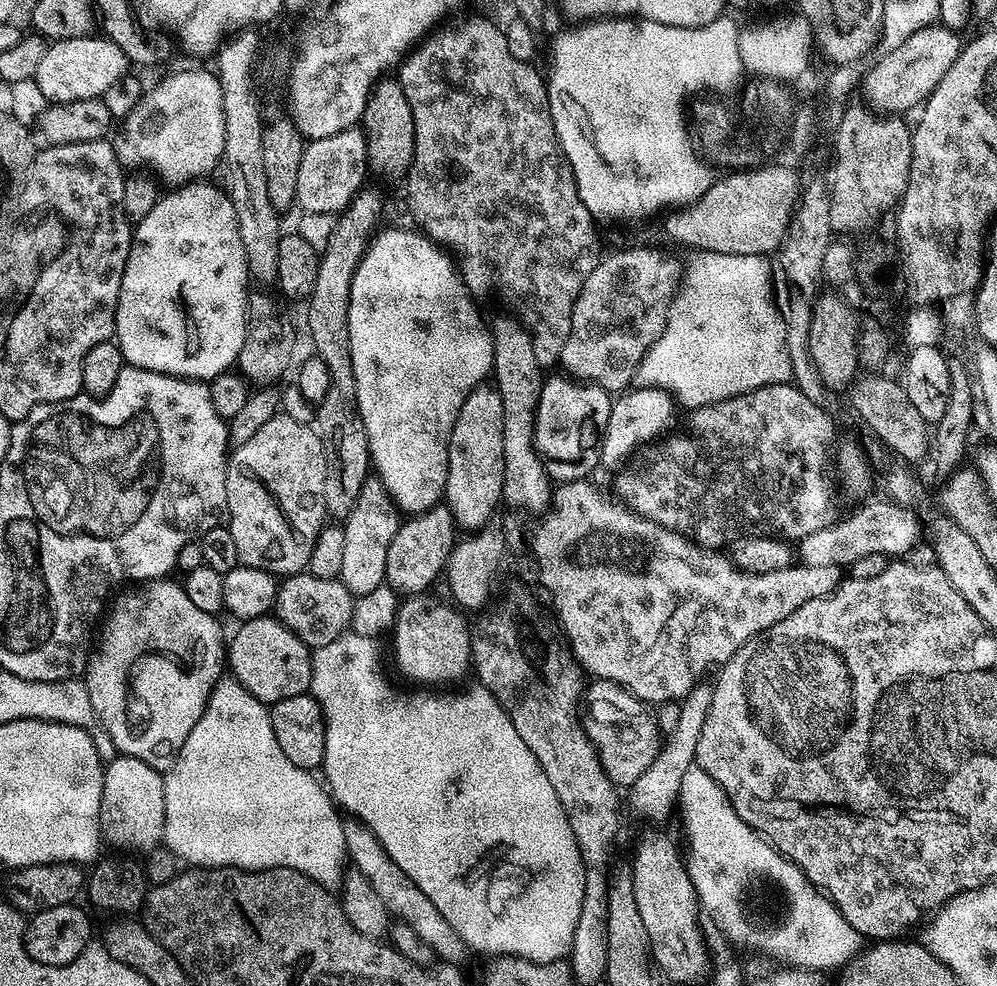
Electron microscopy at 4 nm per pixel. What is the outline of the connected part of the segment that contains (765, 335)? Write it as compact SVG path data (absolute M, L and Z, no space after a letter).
M699 250L691 254L688 265L683 265L678 291L668 309L666 330L644 355L636 371L635 383L641 388L660 389L671 394L688 410L707 408L755 388L789 383L792 367L786 350L786 322L781 305L776 305L772 297L773 261L767 255L731 256Z

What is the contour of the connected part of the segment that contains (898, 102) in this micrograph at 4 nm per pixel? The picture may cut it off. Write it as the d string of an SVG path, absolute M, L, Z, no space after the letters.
M936 26L931 29L932 44L936 48L924 48L923 31L911 34L900 46L894 46L884 52L885 56L863 73L862 91L877 113L904 114L911 108L919 109L928 96L942 82L946 70L954 66L962 47L962 40L955 31L945 26Z

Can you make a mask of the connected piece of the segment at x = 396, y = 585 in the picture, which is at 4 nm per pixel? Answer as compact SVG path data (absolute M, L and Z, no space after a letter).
M437 506L429 512L405 519L394 534L394 542L390 542L390 550L386 553L385 585L400 598L427 593L428 587L439 576L441 579L445 571L448 556L458 540L456 532L458 533L457 522L452 516L452 511L446 506Z

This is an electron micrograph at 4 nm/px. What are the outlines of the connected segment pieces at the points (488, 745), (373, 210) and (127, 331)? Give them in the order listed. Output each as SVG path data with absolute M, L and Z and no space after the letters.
M349 630L344 635L334 638L334 642L326 642L326 646L312 652L312 687L310 695L322 706L324 725L326 726L326 750L322 773L328 779L336 800L360 823L375 834L378 842L386 850L386 854L438 906L438 914L454 926L464 943L473 953L485 952L491 958L501 956L519 957L521 960L532 960L535 964L549 964L555 960L564 960L571 953L574 942L574 930L578 922L578 914L582 910L583 883L578 882L578 856L570 843L572 831L568 829L568 819L562 810L562 802L558 802L558 794L554 794L554 786L550 786L550 778L542 770L538 758L518 738L518 730L514 730L514 722L506 714L506 710L483 686L468 688L465 692L399 692L384 677L384 668L379 664L380 656L376 653L377 641L360 637Z
M361 190L343 212L339 213L335 230L323 249L316 266L316 281L308 304L308 336L312 339L315 355L320 356L330 370L330 390L326 398L315 405L314 427L326 454L326 490L324 510L333 521L348 519L362 486L370 479L370 457L368 435L358 410L358 386L354 382L354 366L350 358L350 326L348 325L348 303L350 286L360 259L370 247L370 241L377 231L380 211L384 204L376 192Z
M193 182L179 187L177 190L168 190L156 201L154 210L146 214L134 228L132 233L132 245L130 254L126 258L126 270L122 274L122 286L118 298L118 310L116 311L116 335L114 337L120 345L124 355L125 365L134 368L145 368L151 372L161 372L167 376L183 376L186 380L199 380L211 382L214 377L229 371L237 363L239 351L242 350L243 340L247 336L249 317L248 302L250 288L248 288L249 249L244 249L246 238L240 233L239 220L235 216L234 206L229 193L219 188L216 184L204 184L208 182Z

